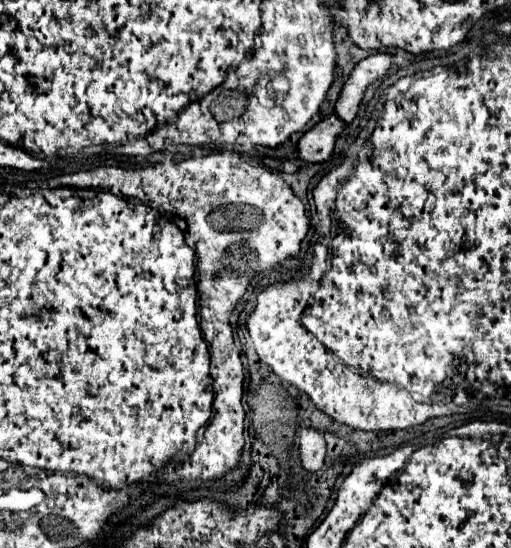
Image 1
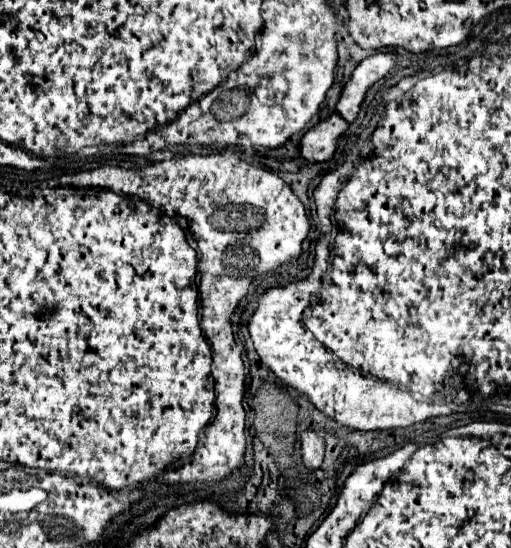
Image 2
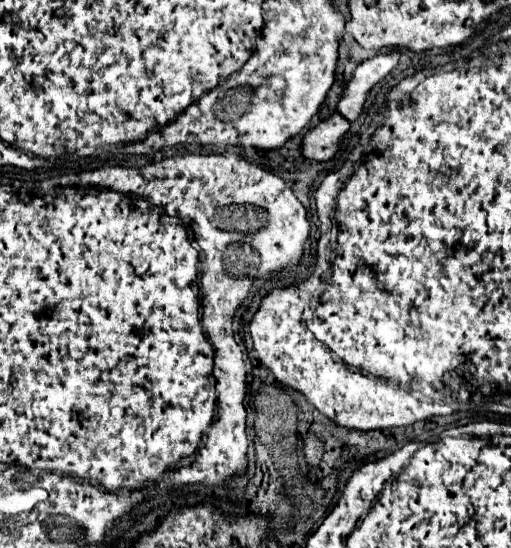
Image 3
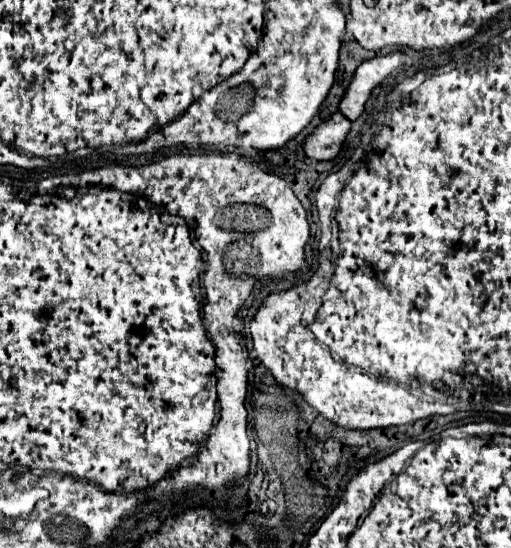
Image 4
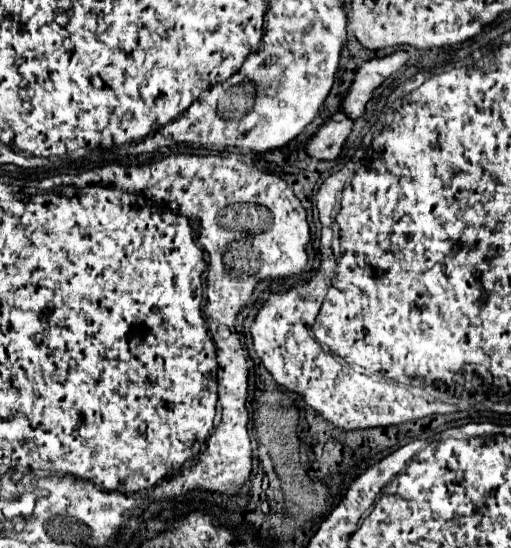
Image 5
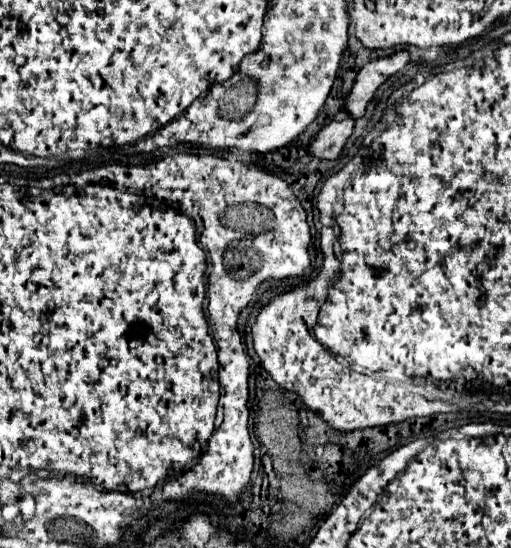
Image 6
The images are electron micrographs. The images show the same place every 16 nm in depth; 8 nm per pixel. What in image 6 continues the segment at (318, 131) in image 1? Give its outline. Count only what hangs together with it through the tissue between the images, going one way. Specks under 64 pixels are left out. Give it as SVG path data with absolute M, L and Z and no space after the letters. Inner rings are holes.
M338 112L308 144L308 152L320 160L336 160L344 142L352 134L354 120L346 112Z

